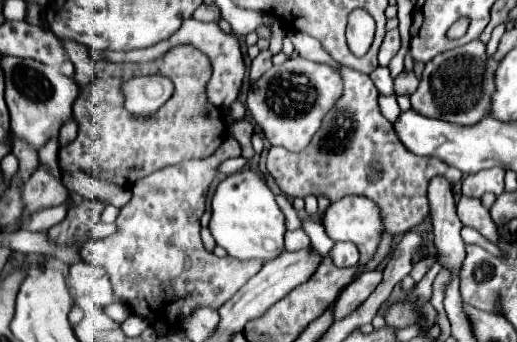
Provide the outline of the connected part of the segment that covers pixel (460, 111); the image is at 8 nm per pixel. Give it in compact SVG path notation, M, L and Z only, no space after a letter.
M471 41L463 47L445 51L425 65L421 83L411 95L411 107L413 111L431 119L445 119L457 125L473 125L489 113L493 73L495 69L489 65L485 45L481 41Z

